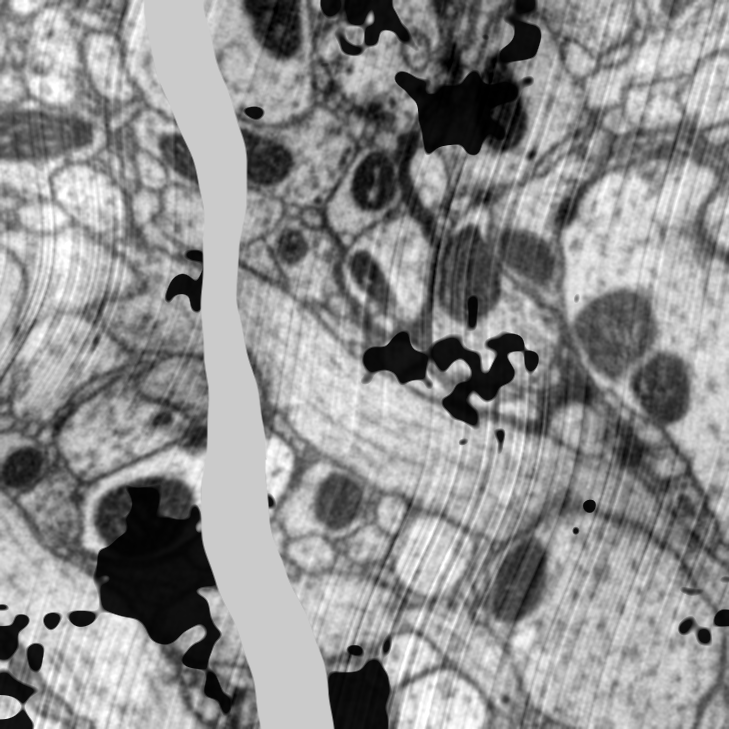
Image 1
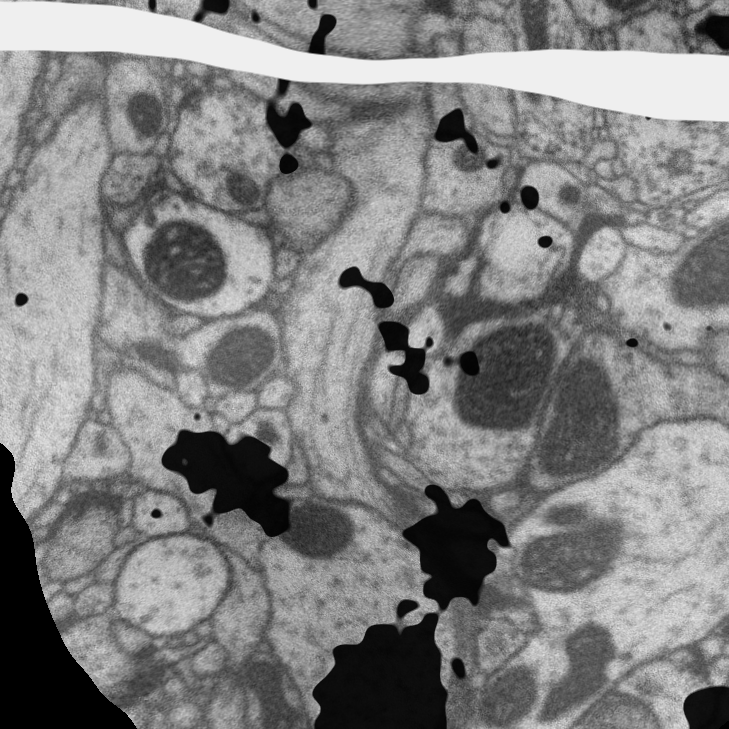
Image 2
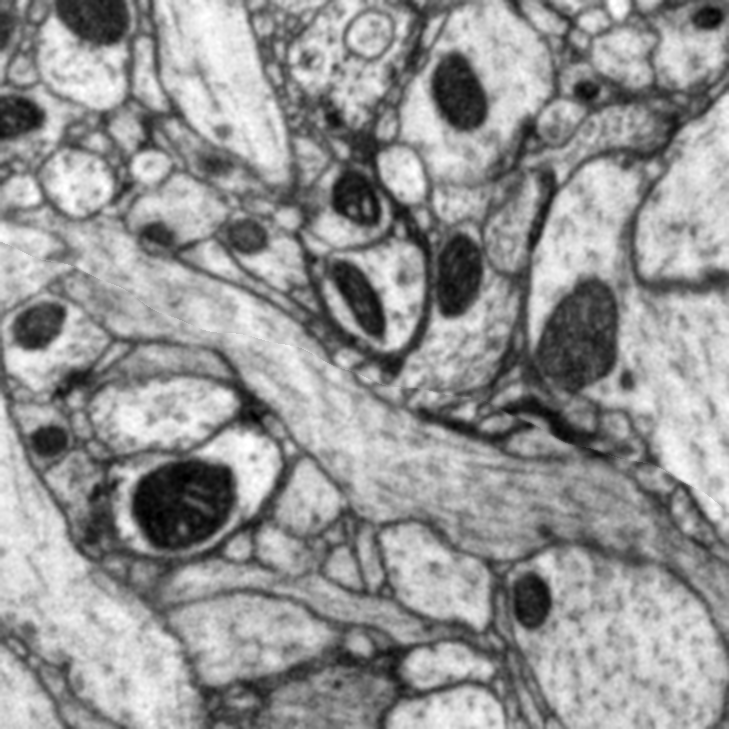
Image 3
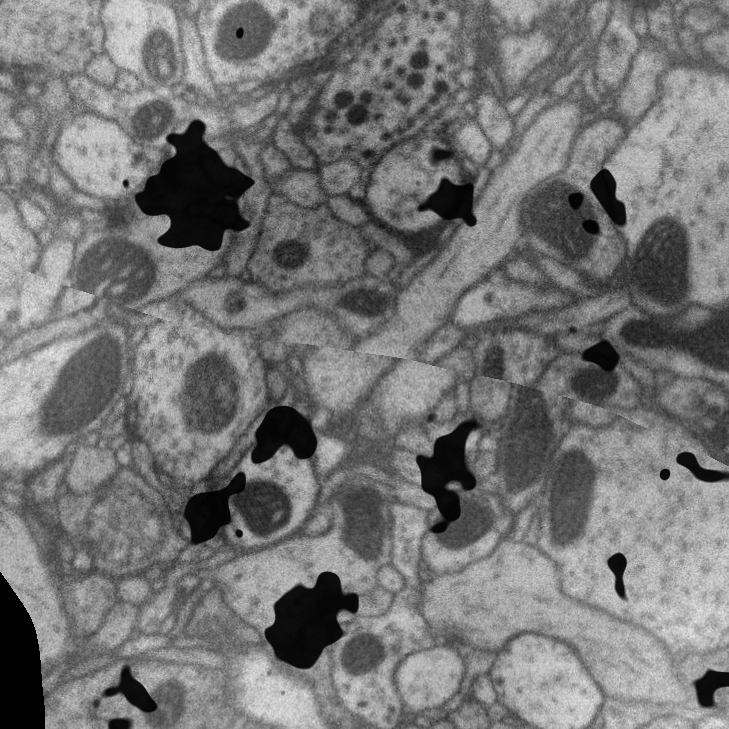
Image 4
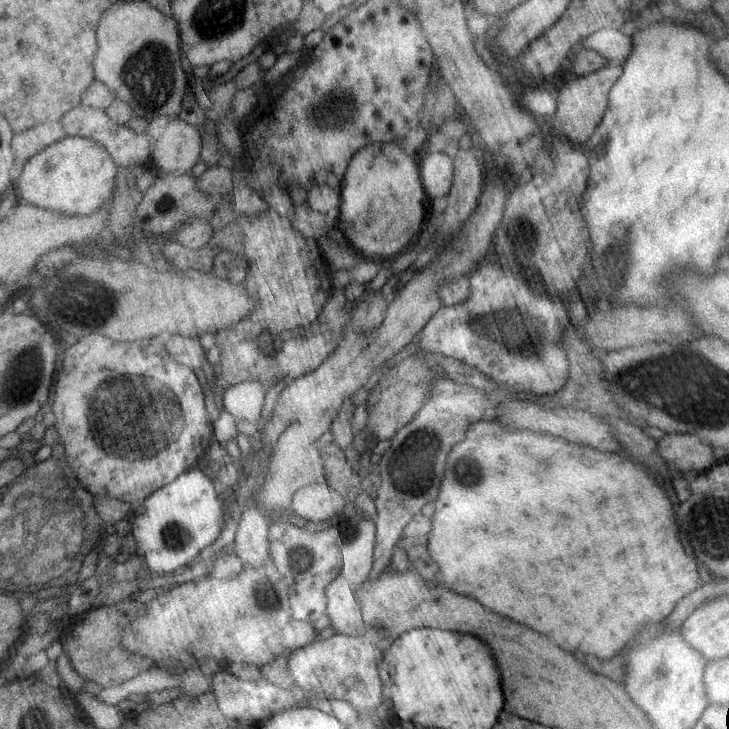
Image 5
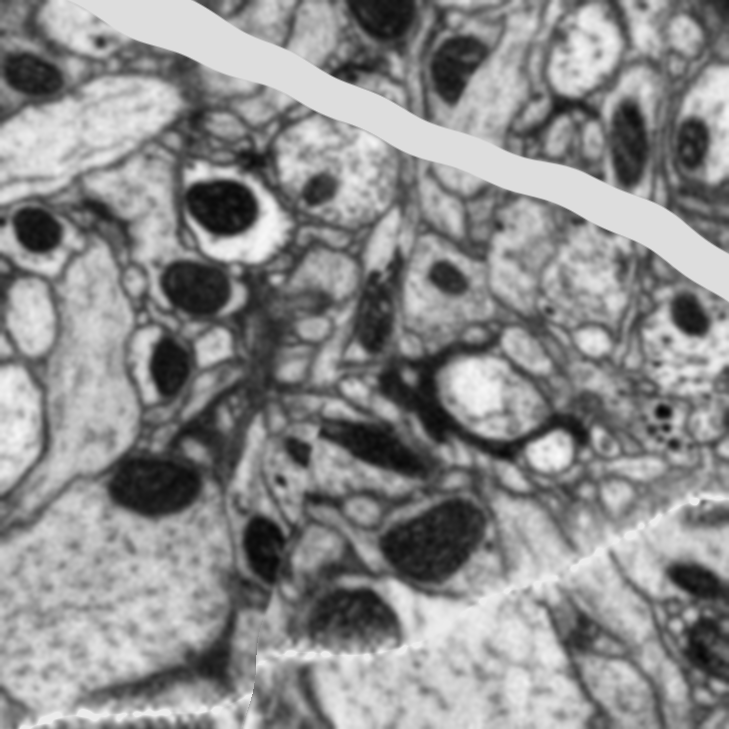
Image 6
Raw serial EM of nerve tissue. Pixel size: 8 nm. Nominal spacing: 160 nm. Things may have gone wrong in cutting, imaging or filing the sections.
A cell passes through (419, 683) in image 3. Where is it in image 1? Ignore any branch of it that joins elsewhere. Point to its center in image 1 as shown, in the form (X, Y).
(398, 660)

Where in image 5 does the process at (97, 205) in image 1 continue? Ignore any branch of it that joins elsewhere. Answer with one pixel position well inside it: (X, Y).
(73, 176)

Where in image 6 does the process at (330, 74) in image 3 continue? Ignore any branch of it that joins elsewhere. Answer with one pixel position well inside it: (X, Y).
(698, 335)

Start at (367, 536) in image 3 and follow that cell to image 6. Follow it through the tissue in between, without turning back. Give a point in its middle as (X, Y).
(214, 347)

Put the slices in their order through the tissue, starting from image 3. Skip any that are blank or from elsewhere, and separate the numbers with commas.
3, 1, 2, 6, 4, 5

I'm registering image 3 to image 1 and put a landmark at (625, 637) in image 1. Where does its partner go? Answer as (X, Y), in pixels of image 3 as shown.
(628, 636)

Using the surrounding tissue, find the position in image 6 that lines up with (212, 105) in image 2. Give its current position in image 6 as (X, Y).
(350, 137)

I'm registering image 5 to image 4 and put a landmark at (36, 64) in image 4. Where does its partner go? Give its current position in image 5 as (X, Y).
(28, 91)

